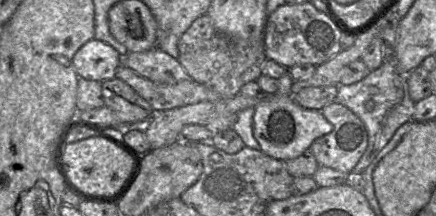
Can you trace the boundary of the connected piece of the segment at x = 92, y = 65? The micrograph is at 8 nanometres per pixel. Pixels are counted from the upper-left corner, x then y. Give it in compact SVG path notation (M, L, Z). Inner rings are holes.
M92 39L75 54L73 65L79 78L104 82L116 78L121 56L109 44Z

